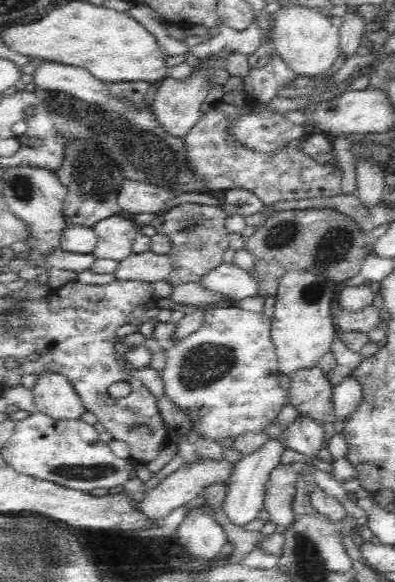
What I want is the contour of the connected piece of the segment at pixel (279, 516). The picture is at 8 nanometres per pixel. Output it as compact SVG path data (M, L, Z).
M279 464L271 471L265 483L263 508L270 514L269 520L276 525L276 532L286 531L294 523L292 501L297 486L297 473L294 465Z

